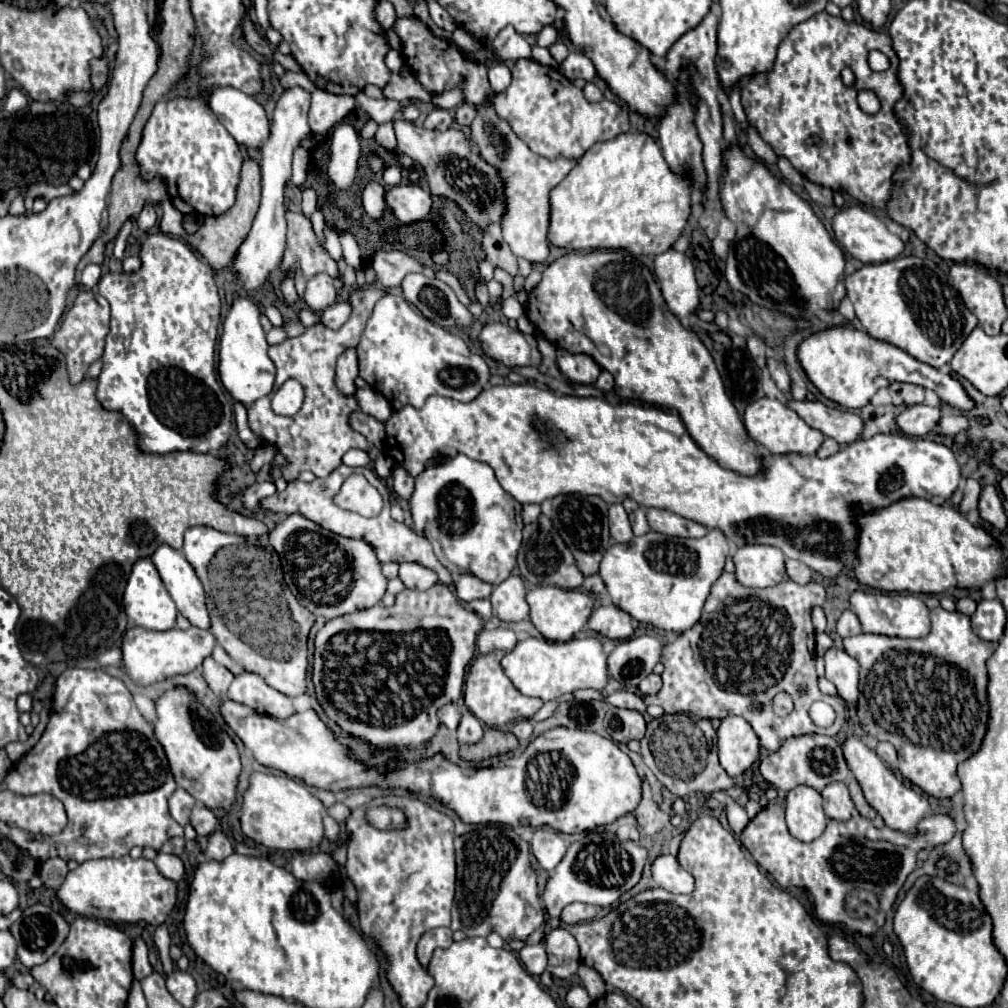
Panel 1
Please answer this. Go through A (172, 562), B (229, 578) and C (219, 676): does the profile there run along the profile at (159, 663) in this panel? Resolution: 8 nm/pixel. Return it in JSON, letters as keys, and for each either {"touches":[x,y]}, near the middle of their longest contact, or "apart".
{"A":{"touches":[200,627]},"B":{"touches":[214,636]},"C":{"touches":[203,660]}}

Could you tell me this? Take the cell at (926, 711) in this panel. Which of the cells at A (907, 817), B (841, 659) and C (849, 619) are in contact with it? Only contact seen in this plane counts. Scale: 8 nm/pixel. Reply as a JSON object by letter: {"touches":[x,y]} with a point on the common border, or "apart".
{"A":{"touches":[913,786]},"B":{"touches":[859,671]},"C":{"touches":[852,635]}}

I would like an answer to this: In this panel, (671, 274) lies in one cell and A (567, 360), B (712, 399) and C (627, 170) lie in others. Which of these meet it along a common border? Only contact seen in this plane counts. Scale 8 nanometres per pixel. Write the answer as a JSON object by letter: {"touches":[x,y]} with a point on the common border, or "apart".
{"A":"apart","B":{"touches":[664,298]},"C":{"touches":[662,252]}}

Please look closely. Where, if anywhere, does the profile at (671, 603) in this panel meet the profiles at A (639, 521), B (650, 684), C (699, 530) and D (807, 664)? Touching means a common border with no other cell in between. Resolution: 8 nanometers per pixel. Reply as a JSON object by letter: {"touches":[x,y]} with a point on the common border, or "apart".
{"A":{"touches":[642,534]},"B":"apart","C":{"touches":[678,536]},"D":{"touches":[702,607]}}

